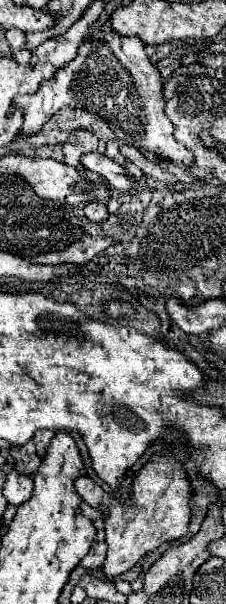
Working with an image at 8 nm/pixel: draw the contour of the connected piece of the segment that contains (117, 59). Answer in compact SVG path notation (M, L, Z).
M112 25L92 27L74 61L60 67L52 81L40 83L34 95L24 95L16 101L16 107L24 107L24 125L20 135L32 135L40 131L40 127L62 107L78 107L100 115L122 143L134 145L164 163L172 163L180 167L192 181L204 183L204 179L192 173L192 151L174 139L174 125L164 113L166 99L162 91L164 81L158 69L146 57L144 43L140 39L124 37L116 33Z

